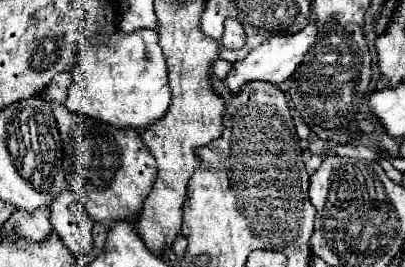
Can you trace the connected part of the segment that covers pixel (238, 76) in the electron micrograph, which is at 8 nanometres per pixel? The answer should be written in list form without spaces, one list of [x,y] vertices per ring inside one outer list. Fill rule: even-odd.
[[[310,21],[308,27],[304,27],[300,33],[296,35],[284,35],[284,37],[272,37],[268,39],[266,43],[262,43],[258,49],[250,51],[246,59],[242,61],[236,61],[232,63],[232,69],[230,73],[224,77],[224,83],[226,87],[232,91],[232,93],[240,93],[240,87],[244,83],[252,83],[252,81],[266,81],[266,83],[272,83],[272,85],[280,85],[282,81],[286,81],[294,71],[296,67],[300,65],[304,53],[310,49],[310,45],[316,41],[316,23]]]

